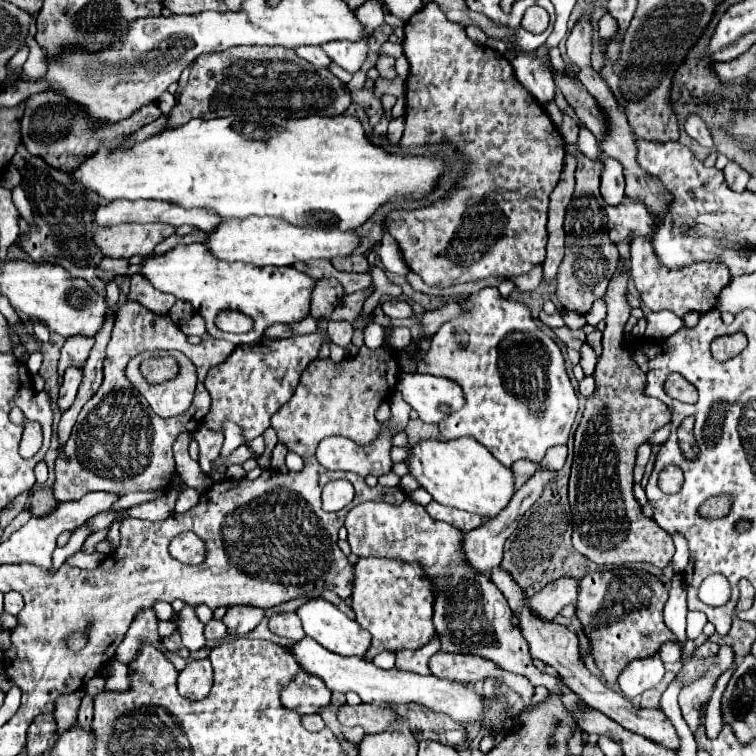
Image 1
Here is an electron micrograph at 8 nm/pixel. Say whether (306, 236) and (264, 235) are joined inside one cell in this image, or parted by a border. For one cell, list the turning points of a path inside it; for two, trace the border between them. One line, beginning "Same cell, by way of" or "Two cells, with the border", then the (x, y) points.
Same cell, by way of (285, 241)

